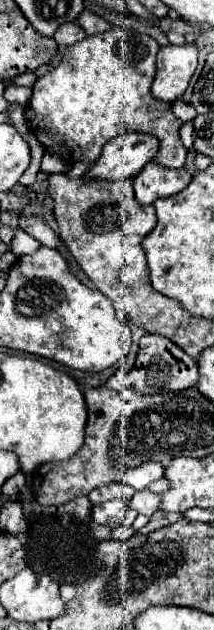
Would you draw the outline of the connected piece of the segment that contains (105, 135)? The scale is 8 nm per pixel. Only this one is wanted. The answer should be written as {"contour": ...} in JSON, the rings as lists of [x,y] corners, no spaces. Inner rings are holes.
{"contour":[[[114,25],[110,31],[90,35],[84,41],[66,47],[62,63],[52,71],[48,71],[46,75],[38,77],[34,85],[34,95],[28,103],[28,115],[26,115],[28,127],[38,137],[38,141],[46,147],[46,151],[60,155],[68,163],[96,161],[102,153],[102,147],[118,135],[130,131],[150,133],[160,139],[160,151],[154,161],[164,167],[182,167],[188,153],[188,149],[182,145],[178,135],[182,121],[174,117],[168,103],[160,103],[150,95],[150,87],[156,75],[154,63],[156,63],[158,49],[160,45],[150,35],[134,29],[124,29],[120,25]]]}

